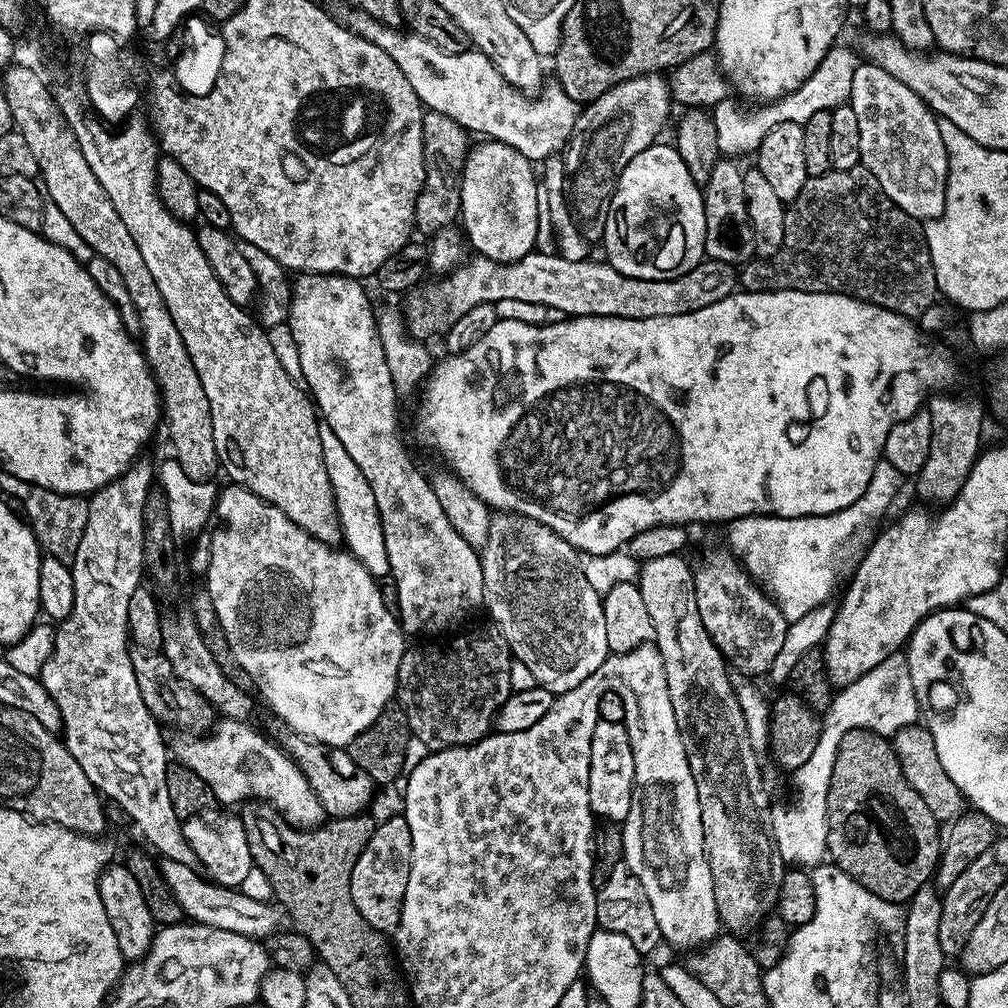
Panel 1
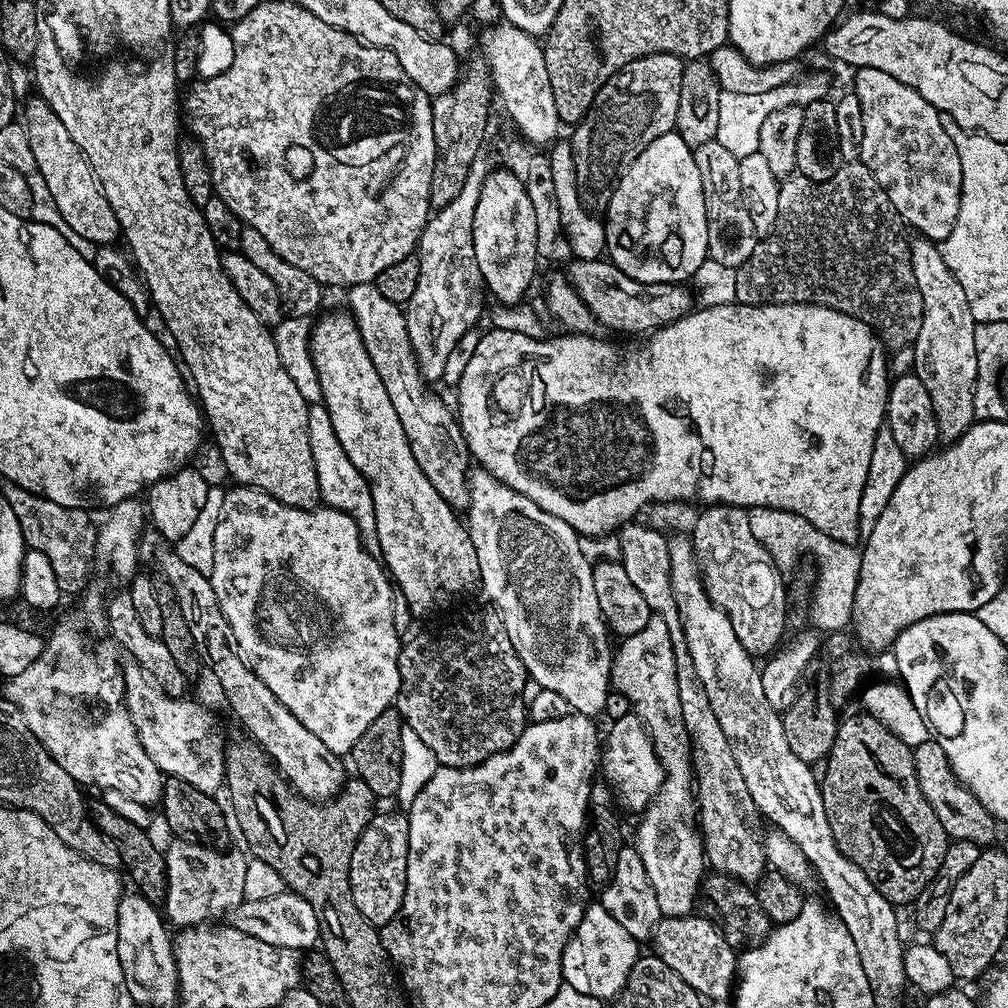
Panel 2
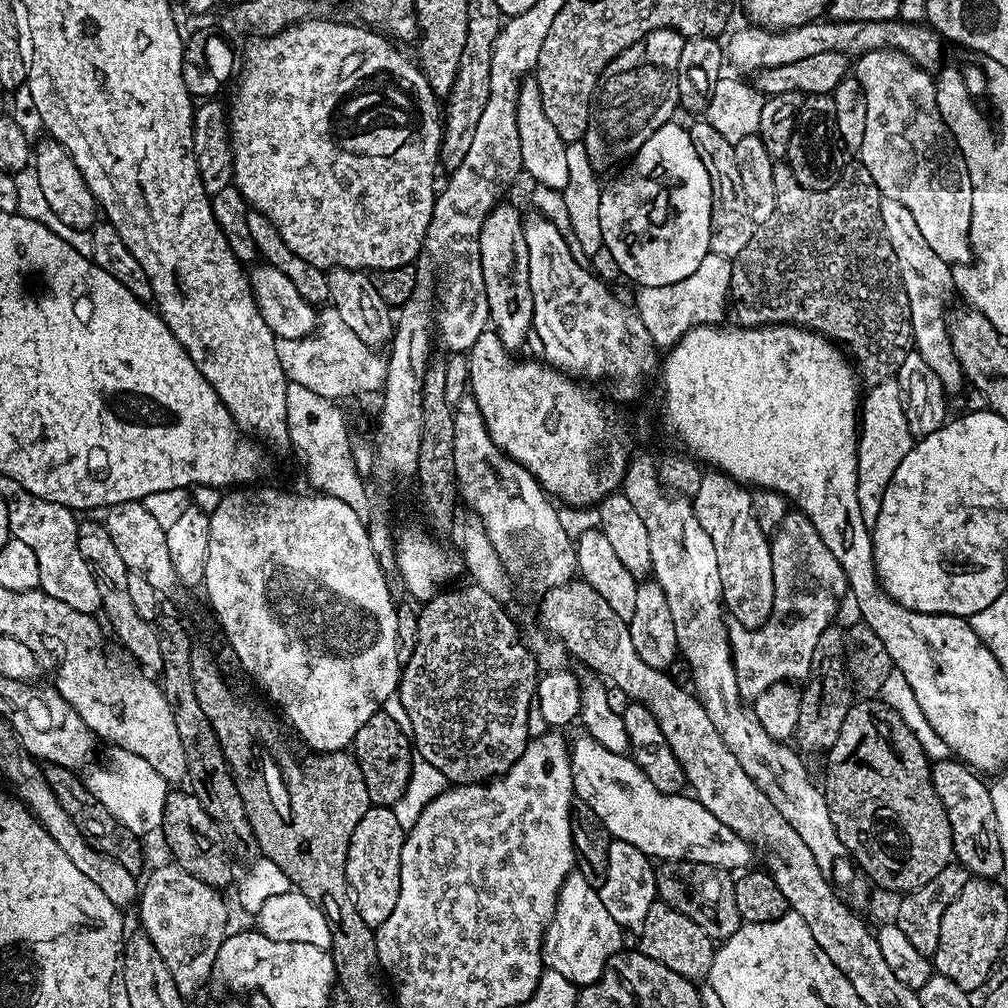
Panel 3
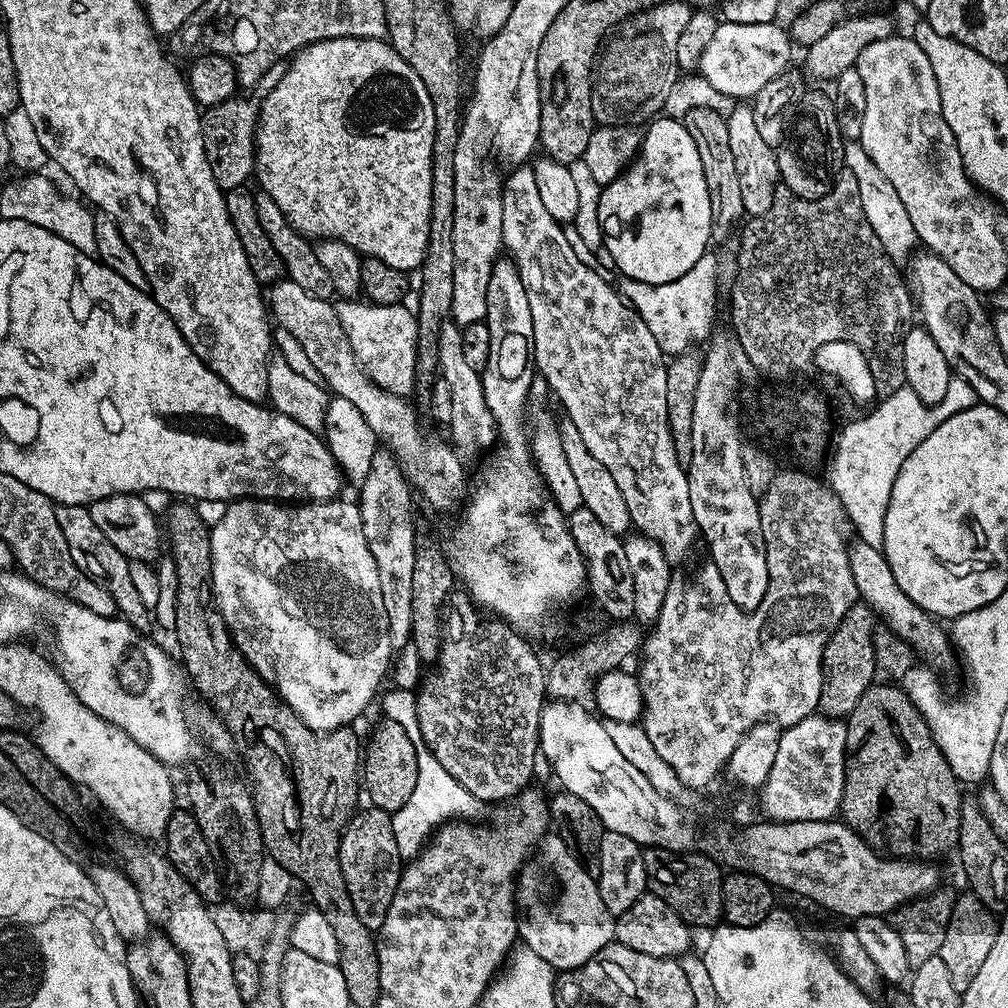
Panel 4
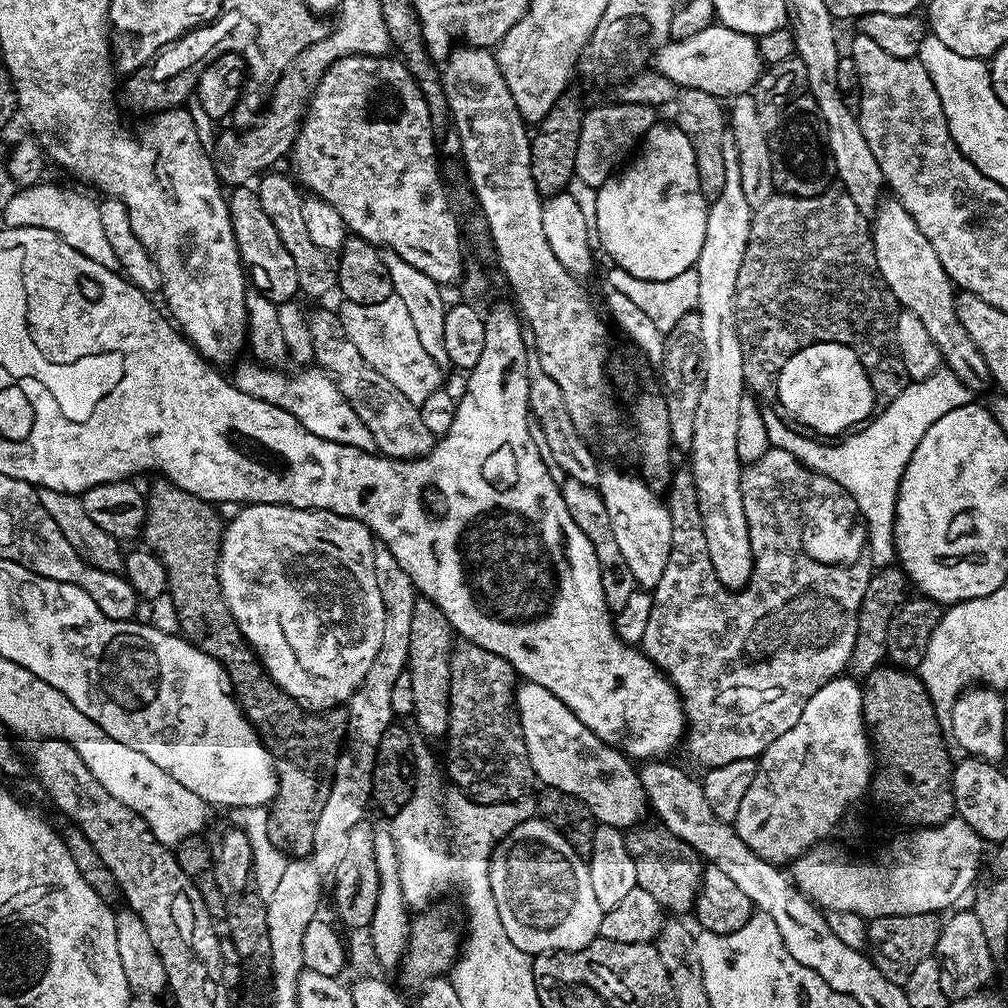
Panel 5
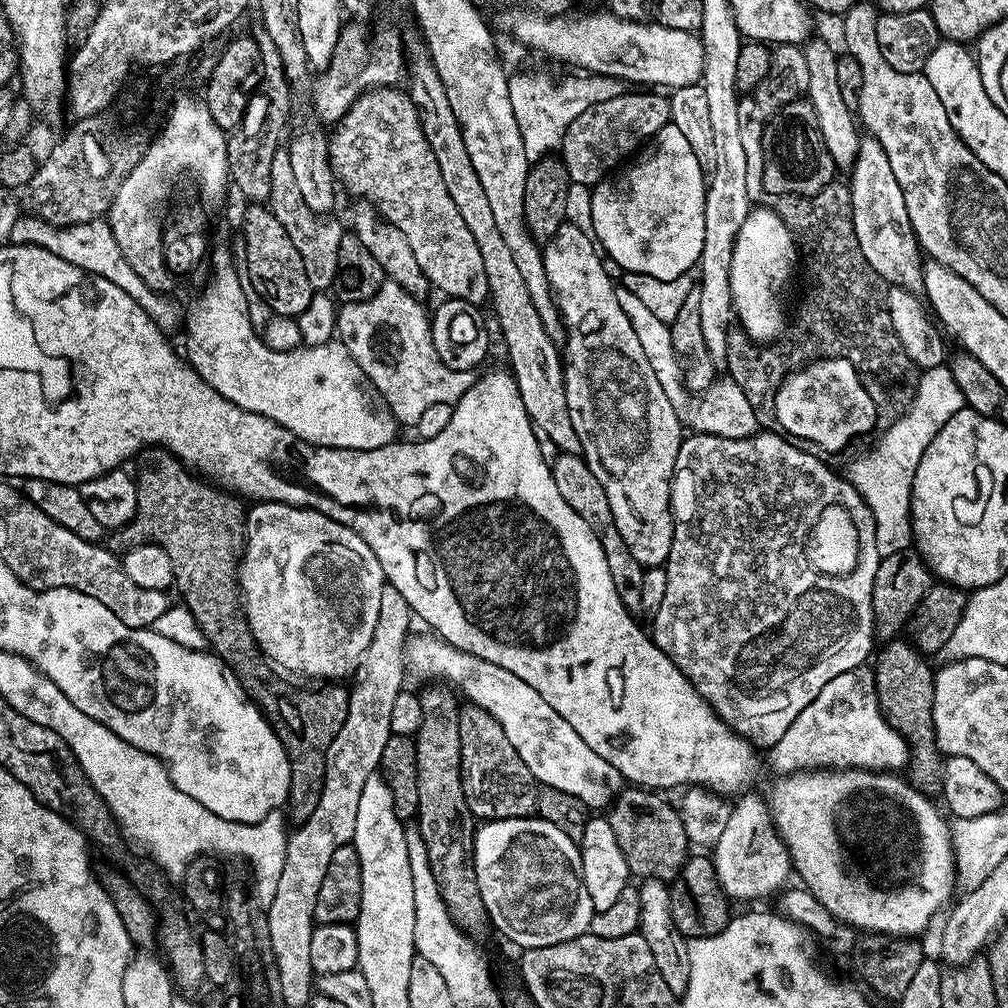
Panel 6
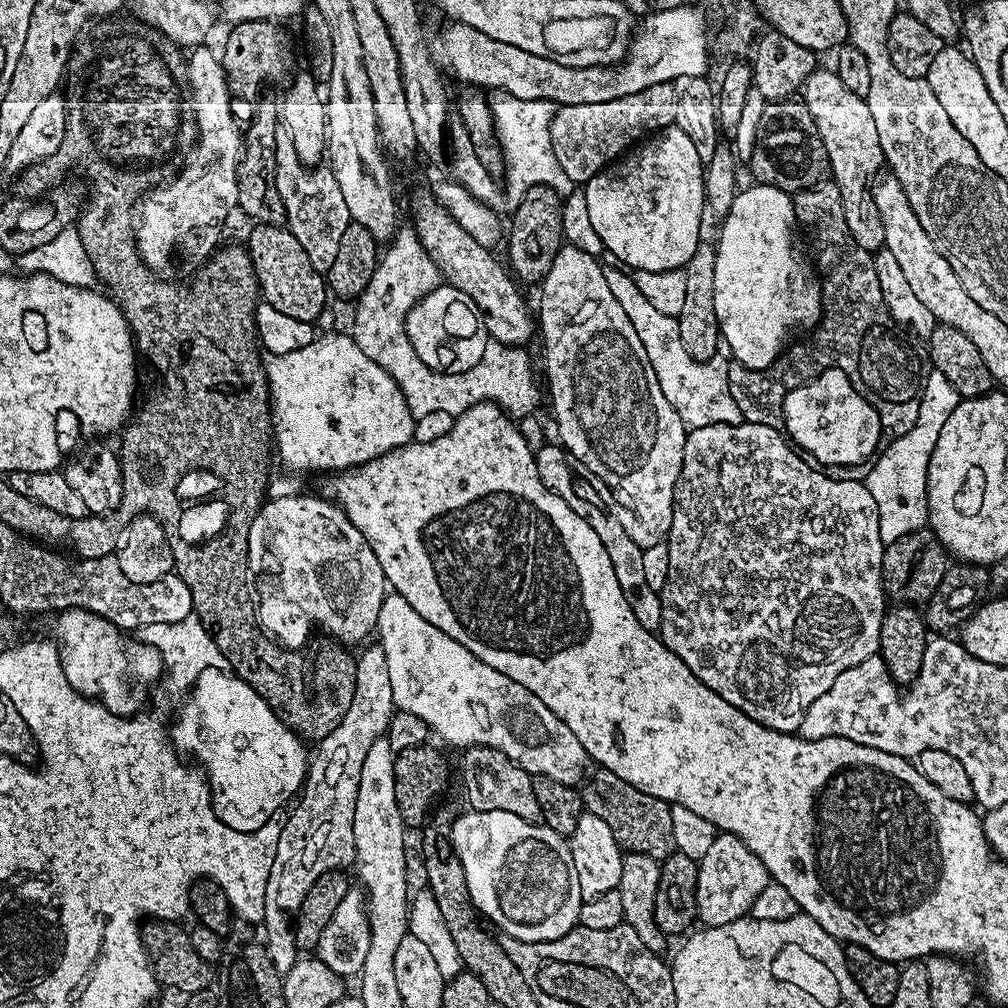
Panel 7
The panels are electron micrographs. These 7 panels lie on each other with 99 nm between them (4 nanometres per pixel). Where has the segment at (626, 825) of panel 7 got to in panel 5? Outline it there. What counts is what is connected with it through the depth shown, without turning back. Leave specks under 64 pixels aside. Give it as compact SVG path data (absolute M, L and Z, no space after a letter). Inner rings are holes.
M636 826L625 835L626 850L634 860L636 887L646 890L654 897L660 907L672 914L691 913L700 889L700 877L704 875L705 865L689 844L682 842L663 826L644 828Z

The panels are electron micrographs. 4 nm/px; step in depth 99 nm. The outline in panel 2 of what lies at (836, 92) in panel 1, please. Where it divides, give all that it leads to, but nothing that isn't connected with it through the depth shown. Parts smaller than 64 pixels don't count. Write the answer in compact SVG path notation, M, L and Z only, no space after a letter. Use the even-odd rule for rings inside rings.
M822 73L813 76L801 75L793 84L778 86L778 90L770 90L766 94L730 94L721 92L718 102L718 134L715 140L722 142L730 154L741 157L754 154L758 150L758 130L762 130L762 122L766 117L774 114L774 110L782 110L782 106L799 104L801 106L823 100L829 95L828 80Z

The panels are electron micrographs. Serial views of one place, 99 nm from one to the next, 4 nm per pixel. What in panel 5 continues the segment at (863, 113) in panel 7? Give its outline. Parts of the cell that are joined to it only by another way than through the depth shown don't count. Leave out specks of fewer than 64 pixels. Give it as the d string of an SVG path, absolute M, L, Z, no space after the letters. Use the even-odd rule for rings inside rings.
M895 198L885 199L879 205L870 227L880 276L894 294L897 305L905 312L918 314L930 338L934 338L934 346L938 346L943 367L953 372L969 390L979 394L990 384L992 371L986 366L986 358L982 358L974 346L974 338L970 338L960 324L956 313L957 289L949 280L942 262L938 262L938 254L934 254L930 238L918 230L918 222L906 214Z

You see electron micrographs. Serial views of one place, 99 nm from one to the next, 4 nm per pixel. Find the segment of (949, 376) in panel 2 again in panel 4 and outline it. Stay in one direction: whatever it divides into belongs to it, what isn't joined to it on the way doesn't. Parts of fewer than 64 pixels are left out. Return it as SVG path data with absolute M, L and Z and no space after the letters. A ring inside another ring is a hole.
M859 142L845 143L844 168L850 174L854 174L854 182L858 182L862 214L870 230L874 230L878 242L882 242L885 254L898 266L907 265L910 257L917 251L918 241L914 222L910 222L910 214L906 214L906 206L902 206L902 198L898 198L893 184L888 181L886 174L882 174L882 170L878 170L878 166L874 166L874 162L870 162L870 154L866 154Z

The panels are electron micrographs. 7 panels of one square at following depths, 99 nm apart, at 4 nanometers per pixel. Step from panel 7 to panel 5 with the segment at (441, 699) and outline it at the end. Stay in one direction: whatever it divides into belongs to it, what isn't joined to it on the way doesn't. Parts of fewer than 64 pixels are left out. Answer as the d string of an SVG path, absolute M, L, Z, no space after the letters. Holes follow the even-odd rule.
M521 684L514 692L514 707L535 779L539 783L541 780L541 785L582 798L600 824L621 830L639 825L644 808L646 812L646 797L633 761L598 739L550 690L537 684Z

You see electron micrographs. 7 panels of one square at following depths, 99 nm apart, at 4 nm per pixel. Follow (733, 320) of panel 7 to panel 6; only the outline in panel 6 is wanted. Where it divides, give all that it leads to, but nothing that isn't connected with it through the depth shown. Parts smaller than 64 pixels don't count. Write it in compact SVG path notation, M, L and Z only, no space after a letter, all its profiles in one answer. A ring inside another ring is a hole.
M753 207L746 220L742 222L742 228L738 230L738 238L734 242L734 254L730 258L732 311L739 327L743 328L745 334L752 341L772 342L784 332L782 330L786 314L780 308L780 288L790 283L793 279L792 271L795 268L798 268L798 249L796 240L790 234L786 222L782 222L782 218L776 212L775 207Z

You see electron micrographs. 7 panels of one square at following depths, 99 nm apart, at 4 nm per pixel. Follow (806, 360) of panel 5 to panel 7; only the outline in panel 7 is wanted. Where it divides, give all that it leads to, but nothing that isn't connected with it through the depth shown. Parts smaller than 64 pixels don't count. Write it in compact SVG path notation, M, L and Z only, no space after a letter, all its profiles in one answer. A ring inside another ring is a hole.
M832 372L815 375L812 380L810 384L795 385L785 393L783 413L797 410L802 416L802 422L791 422L789 439L805 453L811 452L819 465L828 468L852 466L868 458L870 460L883 437L876 408L862 402L847 381L846 374Z

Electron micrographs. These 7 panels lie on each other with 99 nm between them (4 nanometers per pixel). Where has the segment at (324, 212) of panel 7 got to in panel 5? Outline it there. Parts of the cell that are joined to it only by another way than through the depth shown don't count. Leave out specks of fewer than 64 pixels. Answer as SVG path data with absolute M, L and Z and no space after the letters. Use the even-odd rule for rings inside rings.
M269 170L263 173L255 185L255 190L262 202L262 210L266 210L270 222L274 222L274 230L278 230L278 238L282 238L282 246L286 246L290 258L294 258L294 267L298 270L300 291L305 297L307 295L324 296L327 292L335 293L338 285L333 257L329 253L323 252L318 246L314 246L310 233L306 231L306 218L302 218L302 205L305 197L300 196L301 189L290 176L288 178L276 171Z

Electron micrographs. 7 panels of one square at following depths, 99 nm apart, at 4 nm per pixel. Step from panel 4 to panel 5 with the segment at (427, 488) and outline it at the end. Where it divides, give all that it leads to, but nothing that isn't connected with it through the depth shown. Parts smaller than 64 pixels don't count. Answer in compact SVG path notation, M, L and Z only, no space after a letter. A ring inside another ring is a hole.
M320 308L308 318L308 325L314 337L315 365L327 372L338 386L351 409L370 431L377 451L394 460L415 460L431 453L436 437L425 425L419 405L410 402L398 386L368 365L358 346L345 334L339 315L333 309Z

